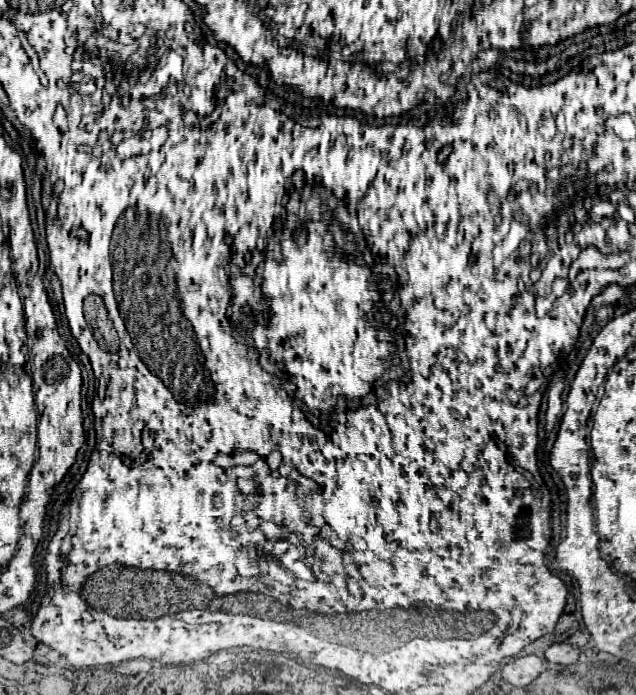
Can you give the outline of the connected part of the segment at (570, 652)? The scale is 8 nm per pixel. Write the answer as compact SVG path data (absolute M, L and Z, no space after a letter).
M552 644L546 650L546 660L554 662L554 664L574 664L578 660L578 648L570 646L570 644Z

